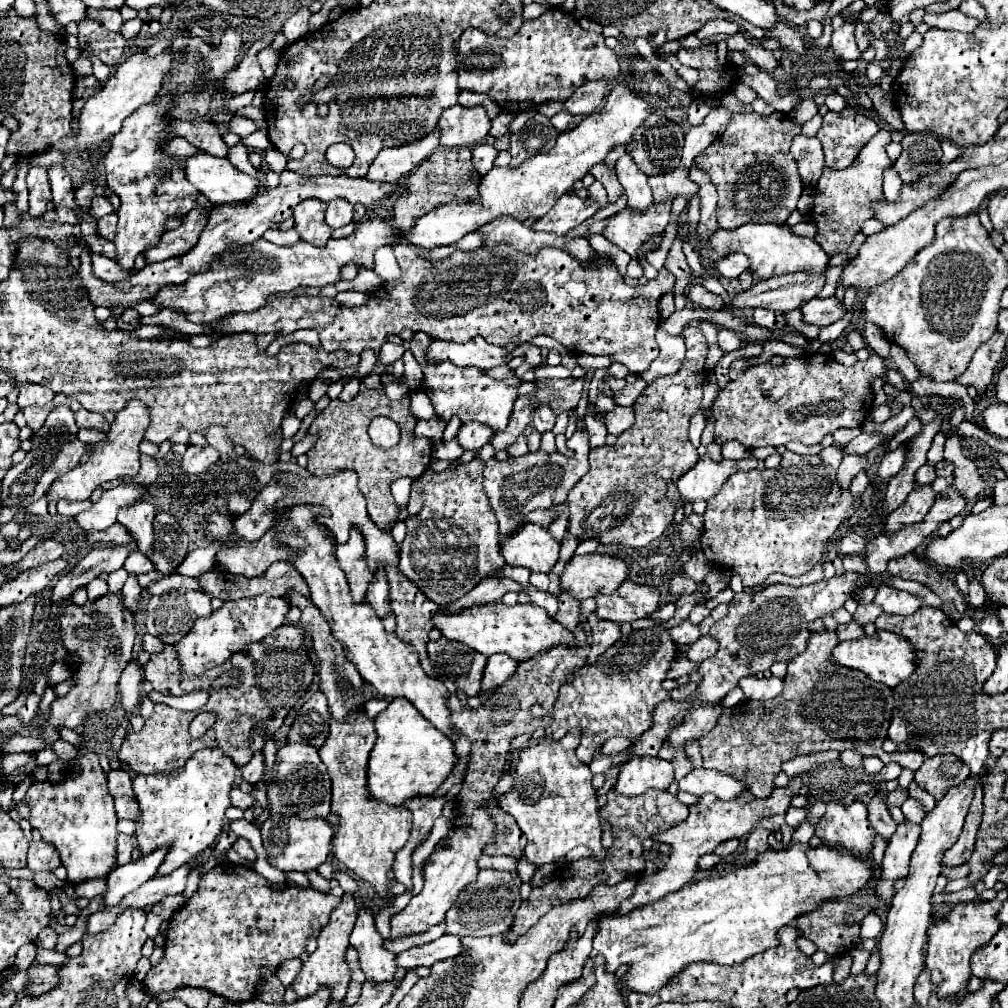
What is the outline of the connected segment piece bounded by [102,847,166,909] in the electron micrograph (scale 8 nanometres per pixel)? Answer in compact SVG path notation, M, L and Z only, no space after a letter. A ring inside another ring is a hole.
M158 847L156 851L152 851L150 855L138 861L116 867L106 877L106 891L102 893L102 903L104 903L102 909L116 907L122 901L122 897L126 897L132 889L138 889L144 881L152 879L164 859L164 853L166 853L166 847Z

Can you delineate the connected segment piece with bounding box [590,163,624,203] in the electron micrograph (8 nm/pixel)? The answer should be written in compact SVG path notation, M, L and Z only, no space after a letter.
M600 163L600 165L594 165L590 173L596 177L596 181L600 181L600 183L606 187L606 191L608 191L608 201L610 201L610 203L616 203L616 199L620 197L620 193L624 193L622 185L618 183L616 171L610 169L610 167L606 167L604 163Z

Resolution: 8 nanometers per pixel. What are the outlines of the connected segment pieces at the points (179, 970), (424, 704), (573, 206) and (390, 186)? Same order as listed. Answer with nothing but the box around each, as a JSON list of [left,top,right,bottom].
[[142,863,340,1003],[278,507,456,741],[532,195,598,235],[80,171,400,309]]

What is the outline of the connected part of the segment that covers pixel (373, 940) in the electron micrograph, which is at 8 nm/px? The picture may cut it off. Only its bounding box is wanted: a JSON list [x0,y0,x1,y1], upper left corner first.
[350,907,398,985]

